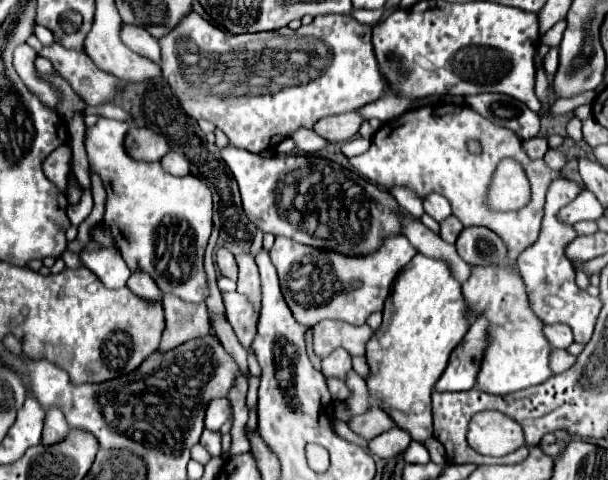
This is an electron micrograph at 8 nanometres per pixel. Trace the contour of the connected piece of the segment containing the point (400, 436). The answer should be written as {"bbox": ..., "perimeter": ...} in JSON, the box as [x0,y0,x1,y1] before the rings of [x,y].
{"bbox":[367,428,411,458],"perimeter":[[[391,428],[377,438],[373,438],[367,446],[367,450],[377,458],[393,458],[397,454],[403,454],[407,446],[411,444],[411,436],[403,428]]]}

